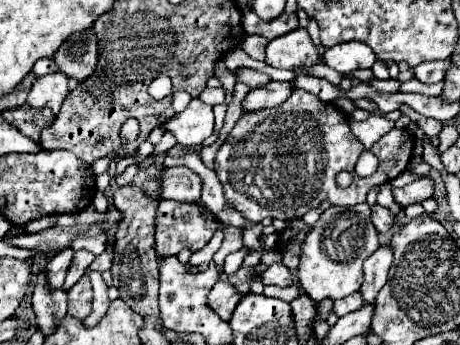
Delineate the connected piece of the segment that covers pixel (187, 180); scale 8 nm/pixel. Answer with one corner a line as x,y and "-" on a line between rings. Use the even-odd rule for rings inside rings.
169,167
165,173
161,173
161,179
165,181
165,193
161,193
163,199
173,201
199,201
203,181
197,173
193,173
187,167

